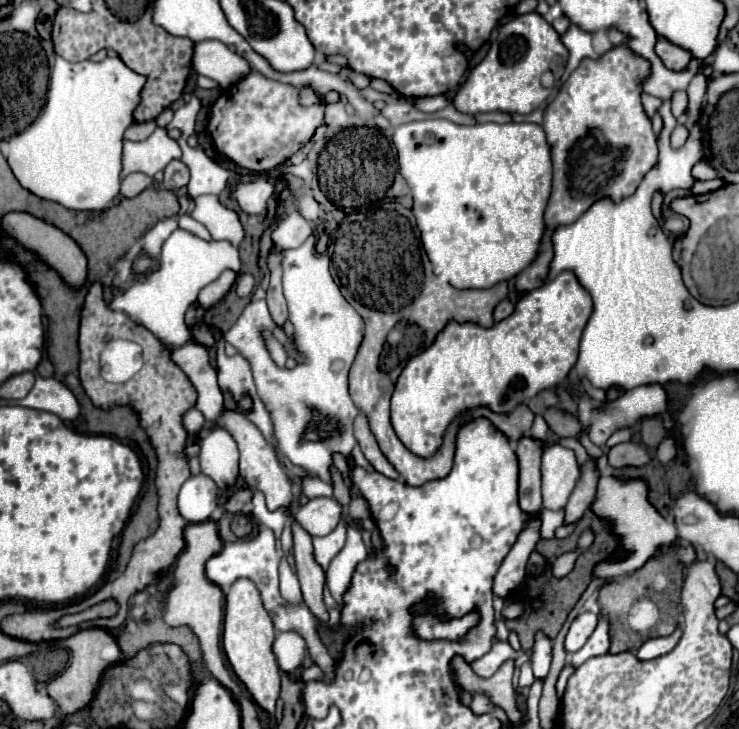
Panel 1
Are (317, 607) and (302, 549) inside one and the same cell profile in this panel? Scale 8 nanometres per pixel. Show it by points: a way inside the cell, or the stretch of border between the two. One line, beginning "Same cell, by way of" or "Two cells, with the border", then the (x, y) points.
Same cell, by way of (314, 578)

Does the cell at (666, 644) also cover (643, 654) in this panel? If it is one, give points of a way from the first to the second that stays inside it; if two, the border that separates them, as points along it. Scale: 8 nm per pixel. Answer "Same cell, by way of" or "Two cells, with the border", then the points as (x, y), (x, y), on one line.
Same cell, by way of (654, 649)

